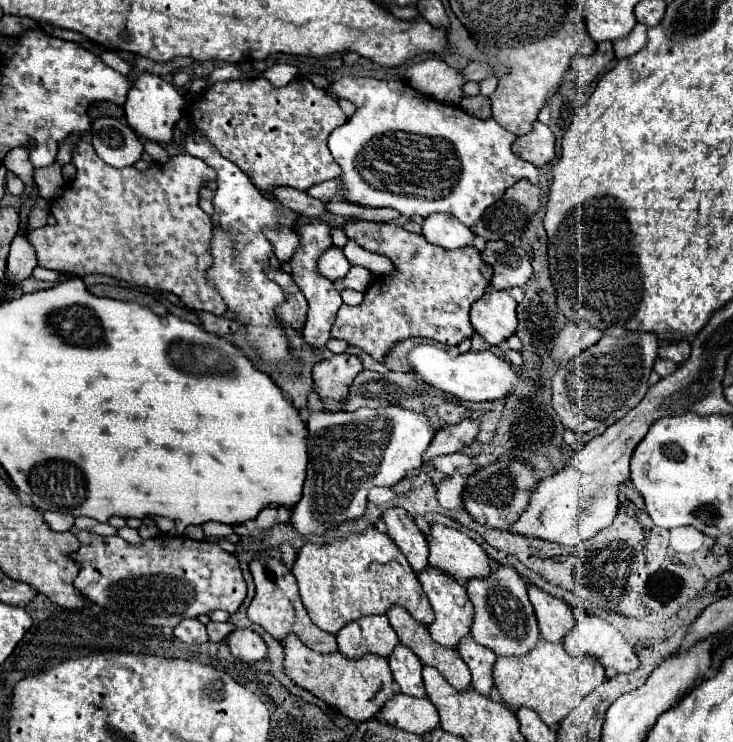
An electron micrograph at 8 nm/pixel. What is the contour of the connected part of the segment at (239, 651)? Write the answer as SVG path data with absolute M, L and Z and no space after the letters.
M234 630L228 638L228 646L230 652L234 654L234 658L242 660L242 662L258 662L258 660L266 660L268 658L268 646L262 640L262 636L258 636L252 630Z

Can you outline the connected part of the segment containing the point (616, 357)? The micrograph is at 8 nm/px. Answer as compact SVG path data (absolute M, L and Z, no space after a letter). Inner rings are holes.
M632 332L622 338L602 336L594 346L562 364L552 378L552 406L564 424L578 434L596 430L602 434L630 412L648 390L648 376L658 356L658 336L652 332Z

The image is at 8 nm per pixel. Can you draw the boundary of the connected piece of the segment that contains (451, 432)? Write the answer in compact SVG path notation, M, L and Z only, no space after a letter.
M464 418L458 424L442 428L440 432L436 432L432 446L428 446L428 450L424 452L424 462L428 462L428 458L434 458L436 454L460 452L464 446L468 446L476 440L480 426L482 426L480 418Z

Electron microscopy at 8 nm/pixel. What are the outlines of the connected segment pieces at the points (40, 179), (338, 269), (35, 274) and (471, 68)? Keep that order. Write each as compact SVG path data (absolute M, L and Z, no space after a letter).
M52 162L46 168L34 170L34 184L40 190L40 196L46 200L54 200L64 190L64 178L62 178L62 166L58 162Z
M332 246L324 254L320 254L320 258L316 262L316 270L320 276L328 278L330 282L338 282L348 274L350 262L346 260L346 256L342 254L340 248Z
M37 266L32 272L32 277L38 281L44 282L56 282L58 279L59 273L53 270L48 270Z
M470 62L460 74L464 76L466 82L470 82L470 80L478 82L478 80L482 80L482 78L488 78L488 76L492 74L492 70L490 70L490 66L484 64L484 62Z

